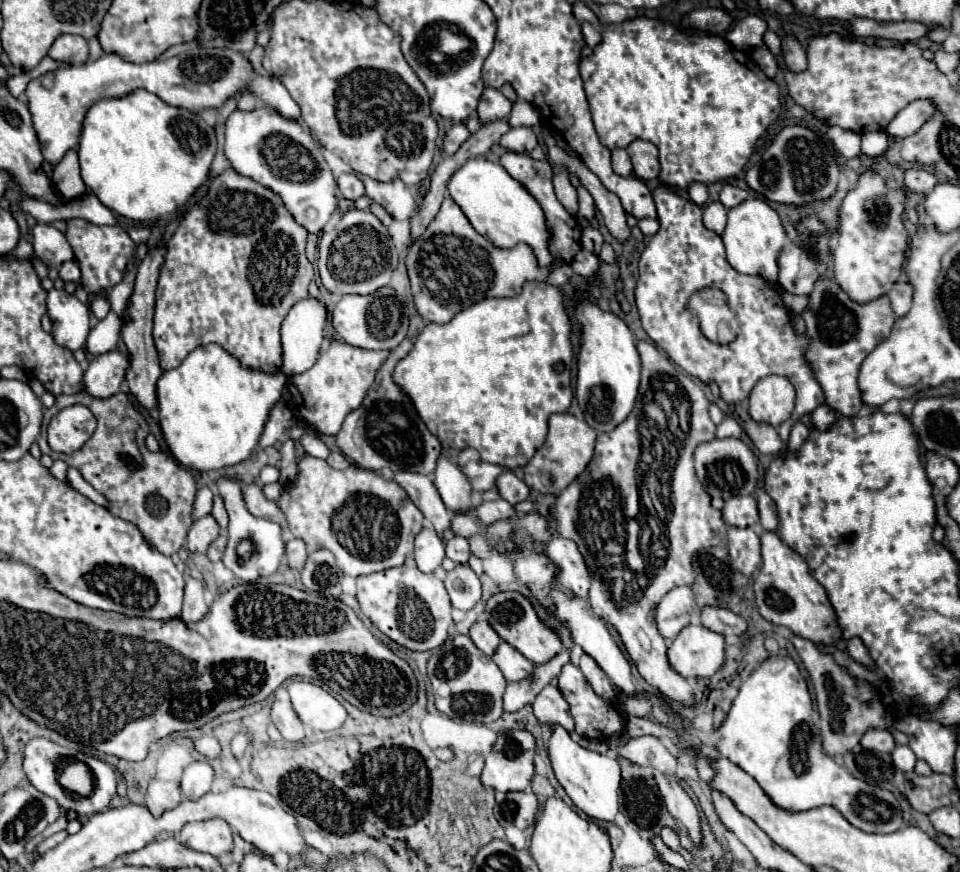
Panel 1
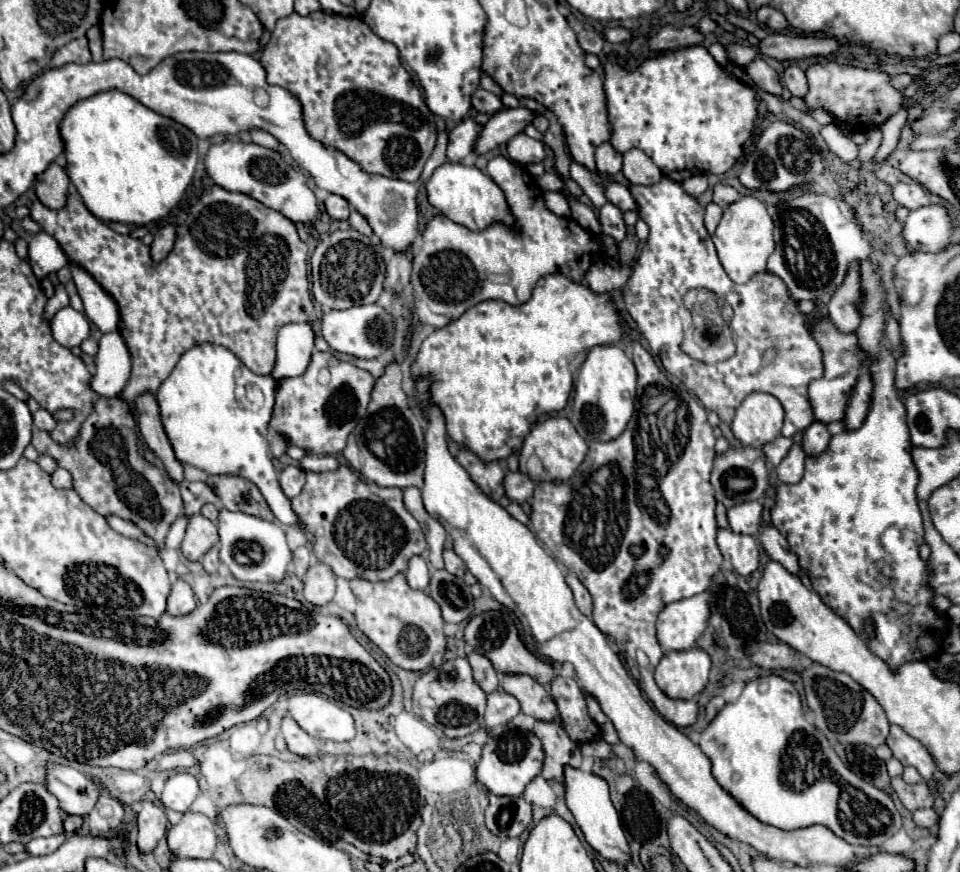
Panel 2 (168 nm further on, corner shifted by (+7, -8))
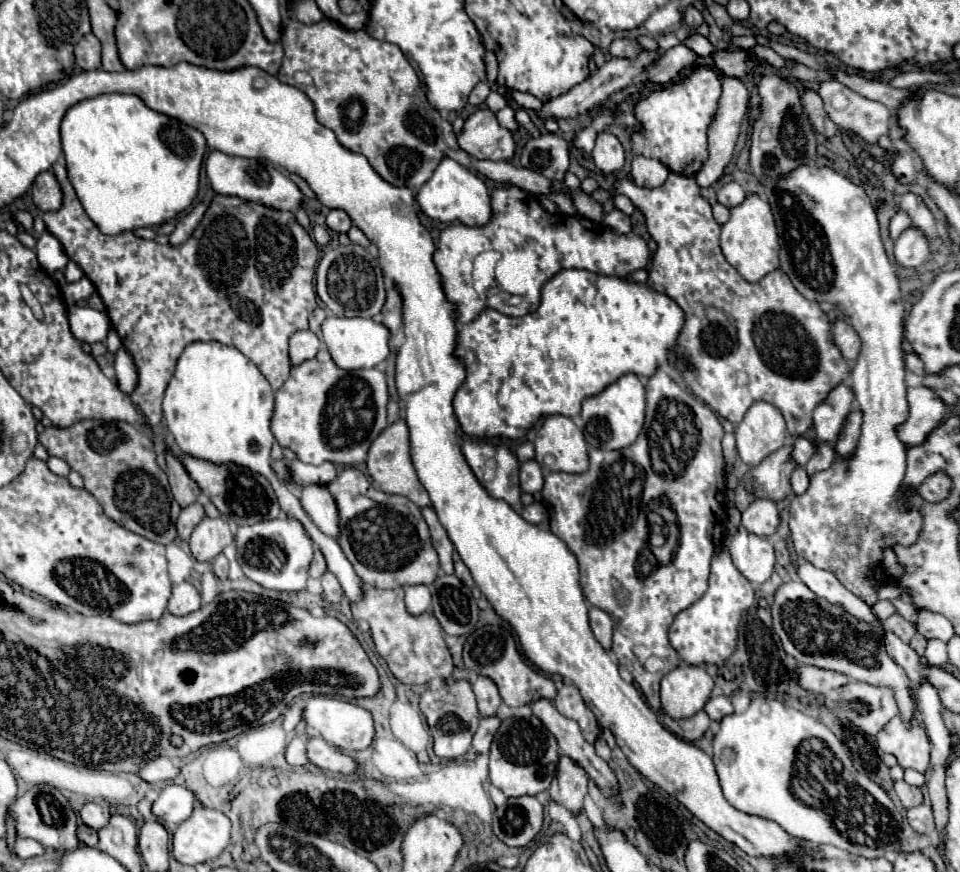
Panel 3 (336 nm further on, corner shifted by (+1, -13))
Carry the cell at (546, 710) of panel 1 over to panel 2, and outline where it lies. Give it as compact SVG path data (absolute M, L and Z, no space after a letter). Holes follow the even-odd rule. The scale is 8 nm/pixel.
M536 722L534 734L542 740L546 754L542 768L544 780L562 780L566 766L580 768L582 754L562 726L552 726L550 722Z

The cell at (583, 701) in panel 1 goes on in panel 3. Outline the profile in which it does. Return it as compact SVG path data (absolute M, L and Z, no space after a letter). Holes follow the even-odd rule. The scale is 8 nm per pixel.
M564 685L564 687L558 691L558 695L556 695L556 699L554 699L554 705L556 705L556 709L558 709L564 717L574 719L574 721L580 725L582 735L584 735L584 739L586 739L588 743L594 743L594 741L598 739L598 735L600 735L600 725L598 725L594 713L592 713L592 711L586 707L586 703L582 701L578 687L574 687L574 685Z

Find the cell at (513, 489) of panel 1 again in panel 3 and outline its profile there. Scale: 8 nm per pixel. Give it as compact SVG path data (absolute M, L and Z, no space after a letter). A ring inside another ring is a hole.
M534 459L526 461L526 463L520 467L520 489L522 489L524 493L534 495L534 493L538 493L538 491L542 489L542 485L544 485L544 479L542 479L542 469L540 469L540 465L538 465Z

